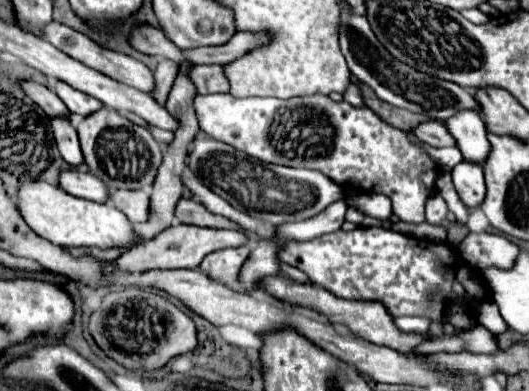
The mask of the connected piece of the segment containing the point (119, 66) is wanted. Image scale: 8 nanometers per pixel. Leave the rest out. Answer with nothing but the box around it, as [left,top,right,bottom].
[45,22,155,94]

